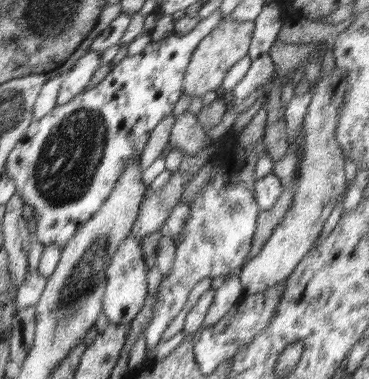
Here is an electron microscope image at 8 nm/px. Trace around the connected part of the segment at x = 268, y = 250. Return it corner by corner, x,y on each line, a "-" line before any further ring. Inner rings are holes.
337,66
331,74
326,75
320,70
320,77
314,86
306,117
303,121
304,150
302,161
298,163
298,178
294,198
284,216
284,220
272,232
270,238
264,243
260,252
246,262
238,271
244,296
258,295
264,289
287,279
296,265
307,255
315,240
337,207
338,201
347,191
348,183
344,175
345,157
336,141
336,127
340,122
340,112
344,108
348,94
348,73

